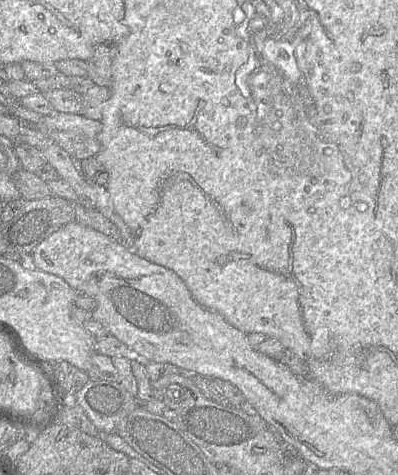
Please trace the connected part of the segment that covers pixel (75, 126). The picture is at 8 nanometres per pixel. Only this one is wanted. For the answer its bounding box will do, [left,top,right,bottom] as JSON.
[44,112,102,161]

